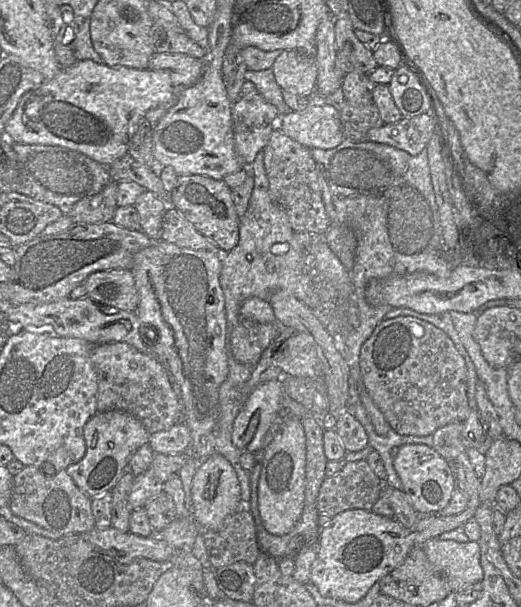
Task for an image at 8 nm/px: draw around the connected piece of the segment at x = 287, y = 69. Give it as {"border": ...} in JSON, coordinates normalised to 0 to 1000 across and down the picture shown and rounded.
{"border":[[[545,82],[520,114],[541,150],[583,160],[595,160],[605,152],[608,109],[599,91]]]}

